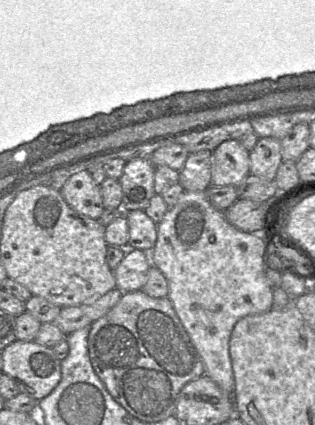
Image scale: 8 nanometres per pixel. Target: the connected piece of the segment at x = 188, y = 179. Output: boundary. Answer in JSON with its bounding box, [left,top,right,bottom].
[178,152,212,192]

